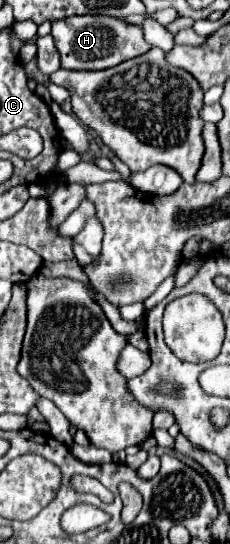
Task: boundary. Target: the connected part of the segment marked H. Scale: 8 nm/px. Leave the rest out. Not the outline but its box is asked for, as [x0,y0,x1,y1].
[52,16,152,70]

